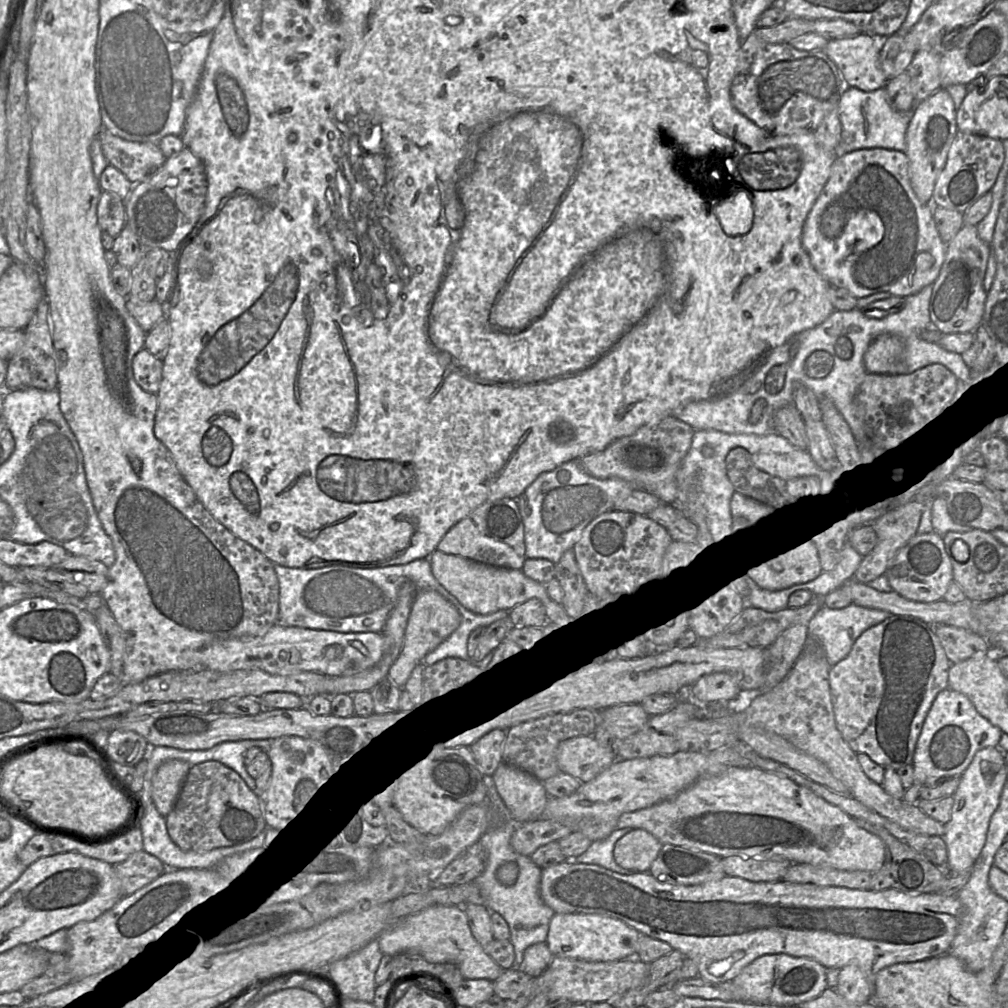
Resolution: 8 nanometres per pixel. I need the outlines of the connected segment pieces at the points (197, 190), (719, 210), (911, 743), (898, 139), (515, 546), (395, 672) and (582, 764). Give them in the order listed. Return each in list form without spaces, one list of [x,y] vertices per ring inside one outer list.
[[[184,148],[144,181],[134,184],[125,201],[126,224],[135,233],[143,253],[163,249],[179,253],[181,247],[201,219],[208,191],[203,161]]]
[[[737,189],[734,196],[716,207],[715,215],[728,236],[746,235],[752,228],[754,218],[750,192]]]
[[[889,616],[863,632],[849,654],[830,666],[837,729],[855,753],[865,753],[884,768],[911,765],[924,720],[936,696],[948,688],[951,665],[927,623],[912,616]]]
[[[848,87],[840,98],[838,115],[842,126],[841,141],[837,147],[837,157],[860,149],[883,148],[904,152],[906,131],[913,117],[914,109],[905,112],[895,110],[889,101],[885,88],[864,92]]]
[[[503,498],[482,503],[453,526],[436,549],[494,567],[522,570],[526,560],[524,527],[517,501]]]
[[[420,590],[412,604],[401,651],[389,669],[386,678],[403,687],[416,665],[448,638],[460,625],[461,615],[456,607],[435,590]]]
[[[579,735],[574,736],[565,740],[562,740],[556,752],[556,759],[558,766],[562,772],[573,775],[574,777],[580,779],[583,783],[594,779],[600,772],[609,767],[618,758],[614,751],[614,741],[612,746],[602,746],[594,737],[594,735]]]

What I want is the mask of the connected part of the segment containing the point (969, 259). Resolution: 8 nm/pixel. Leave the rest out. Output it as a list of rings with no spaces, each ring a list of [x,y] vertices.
[[[963,225],[947,244],[945,261],[933,283],[929,306],[931,321],[941,333],[973,332],[982,323],[987,298],[984,278],[990,249],[991,246],[979,237],[974,225]]]

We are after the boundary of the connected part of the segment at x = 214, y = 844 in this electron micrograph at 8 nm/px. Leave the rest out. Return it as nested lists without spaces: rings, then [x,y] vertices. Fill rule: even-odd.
[[[218,761],[191,766],[178,799],[165,817],[171,840],[183,851],[210,851],[247,842],[265,826],[260,798],[232,769]]]

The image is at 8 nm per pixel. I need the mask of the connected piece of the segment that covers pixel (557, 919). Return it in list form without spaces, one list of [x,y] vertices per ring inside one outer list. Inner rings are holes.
[[[554,913],[545,943],[554,956],[591,962],[635,958],[640,932],[621,920],[598,914]]]

